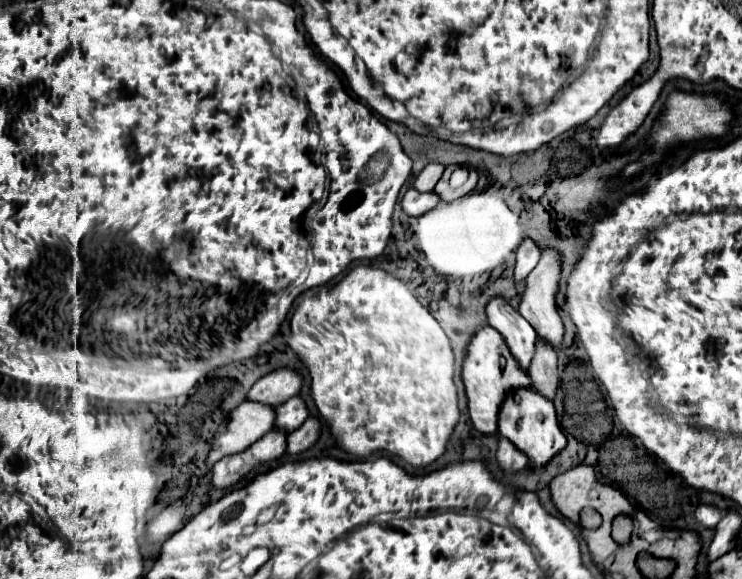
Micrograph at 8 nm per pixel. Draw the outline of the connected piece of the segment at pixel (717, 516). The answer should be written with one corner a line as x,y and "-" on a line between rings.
699,505
697,507
697,511
695,511
695,517
697,517
697,521
701,521
705,527
715,527
719,521
721,521
721,511
719,511
719,507
715,507
715,505

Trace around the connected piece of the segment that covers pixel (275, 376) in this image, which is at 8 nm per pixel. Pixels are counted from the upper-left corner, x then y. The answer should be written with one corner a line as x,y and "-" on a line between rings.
281,367
271,371
269,375
261,377
249,391
247,399
255,399
261,403
271,403
271,405
281,405
289,397
297,395
303,387
303,377
291,369
291,367

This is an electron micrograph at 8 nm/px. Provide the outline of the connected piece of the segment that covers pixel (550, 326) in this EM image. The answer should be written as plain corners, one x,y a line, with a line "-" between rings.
551,247
541,249
541,259
535,265
535,269
527,275
525,293
519,303
519,313
531,323
537,335
543,335
555,349
561,345
561,339
563,339
563,323
561,323
557,305
555,305
555,295
559,291
559,279
561,279
561,253
557,253

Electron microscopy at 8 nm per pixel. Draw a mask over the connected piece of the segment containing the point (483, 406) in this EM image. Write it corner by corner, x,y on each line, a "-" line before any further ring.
489,325
479,327
475,331
475,335
469,339
469,345
465,349
465,361
463,361
461,377
463,377
463,383
467,389
467,397
469,397
471,421
475,425
475,429
485,433
485,435
497,433
499,407
501,407
503,399
507,397
507,391
523,387
523,385
533,387
533,379
529,377
527,371
523,371
519,367
515,357
509,353
509,349
503,341
503,335

